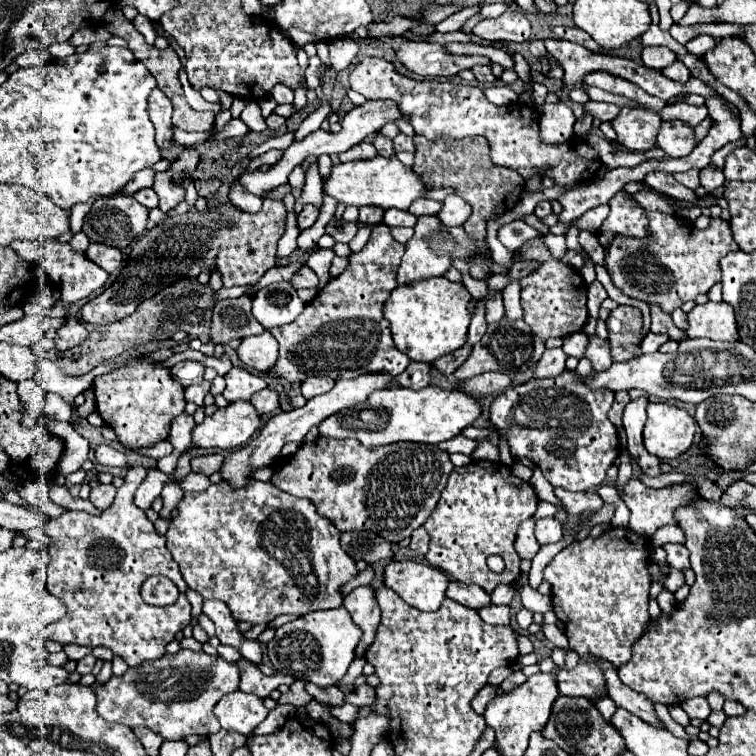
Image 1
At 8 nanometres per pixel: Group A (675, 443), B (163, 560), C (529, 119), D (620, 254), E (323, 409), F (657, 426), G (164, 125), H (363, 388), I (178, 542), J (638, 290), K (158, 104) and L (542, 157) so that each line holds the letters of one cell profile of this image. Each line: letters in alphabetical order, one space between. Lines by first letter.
A F
B
C L
D J
E H
G K
I

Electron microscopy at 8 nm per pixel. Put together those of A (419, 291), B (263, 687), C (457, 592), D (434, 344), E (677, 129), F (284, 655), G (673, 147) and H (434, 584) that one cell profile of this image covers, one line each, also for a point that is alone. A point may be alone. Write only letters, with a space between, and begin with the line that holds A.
A D
B
C
E G
F
H

